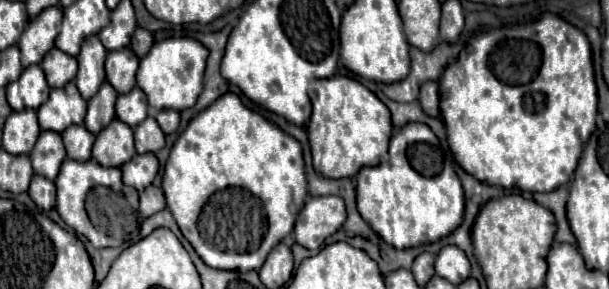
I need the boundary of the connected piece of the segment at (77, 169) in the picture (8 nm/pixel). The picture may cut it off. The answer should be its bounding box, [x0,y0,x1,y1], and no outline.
[56,160,138,248]

